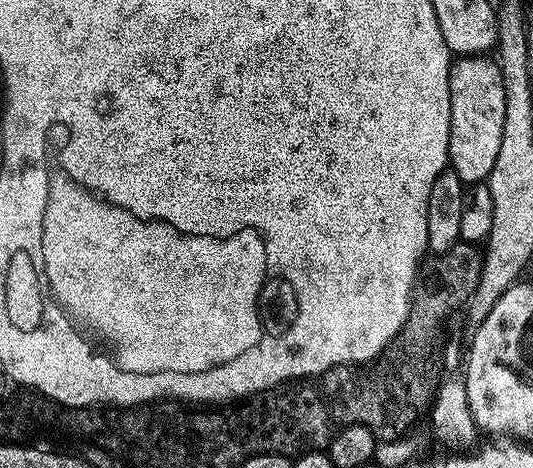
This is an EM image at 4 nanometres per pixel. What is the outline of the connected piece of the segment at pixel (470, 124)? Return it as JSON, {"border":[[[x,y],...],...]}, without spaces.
{"border":[[[463,55],[450,64],[450,157],[449,170],[454,171],[463,185],[473,185],[490,178],[500,151],[504,133],[505,87],[501,70],[493,58],[481,55]]]}

